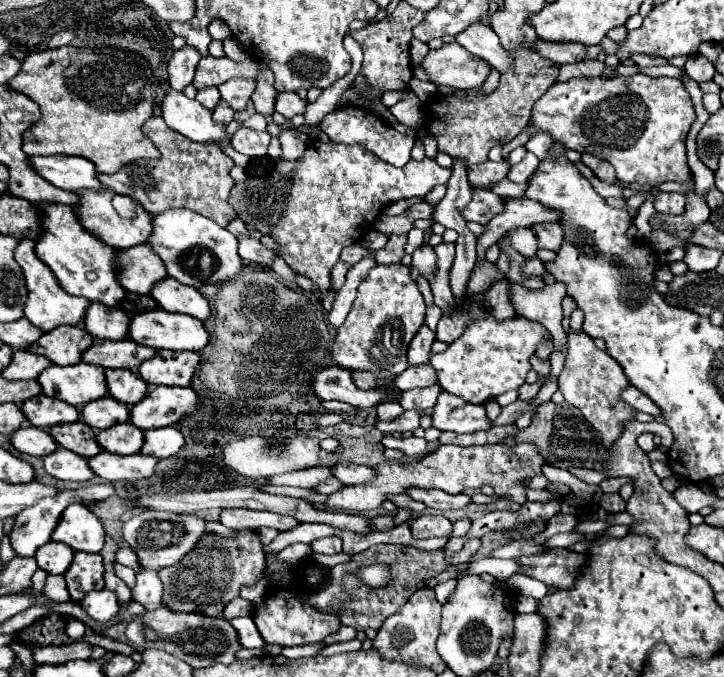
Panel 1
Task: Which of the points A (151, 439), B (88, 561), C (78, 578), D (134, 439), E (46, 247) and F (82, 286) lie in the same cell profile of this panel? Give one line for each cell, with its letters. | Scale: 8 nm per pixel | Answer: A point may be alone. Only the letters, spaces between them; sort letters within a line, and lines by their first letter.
A
B C
D
E F

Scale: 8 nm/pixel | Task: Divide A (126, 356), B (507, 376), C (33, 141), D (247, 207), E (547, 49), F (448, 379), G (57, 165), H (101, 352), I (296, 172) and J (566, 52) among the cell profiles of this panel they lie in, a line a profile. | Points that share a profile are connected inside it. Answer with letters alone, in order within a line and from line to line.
A H
B F
C
D I
E J
G

